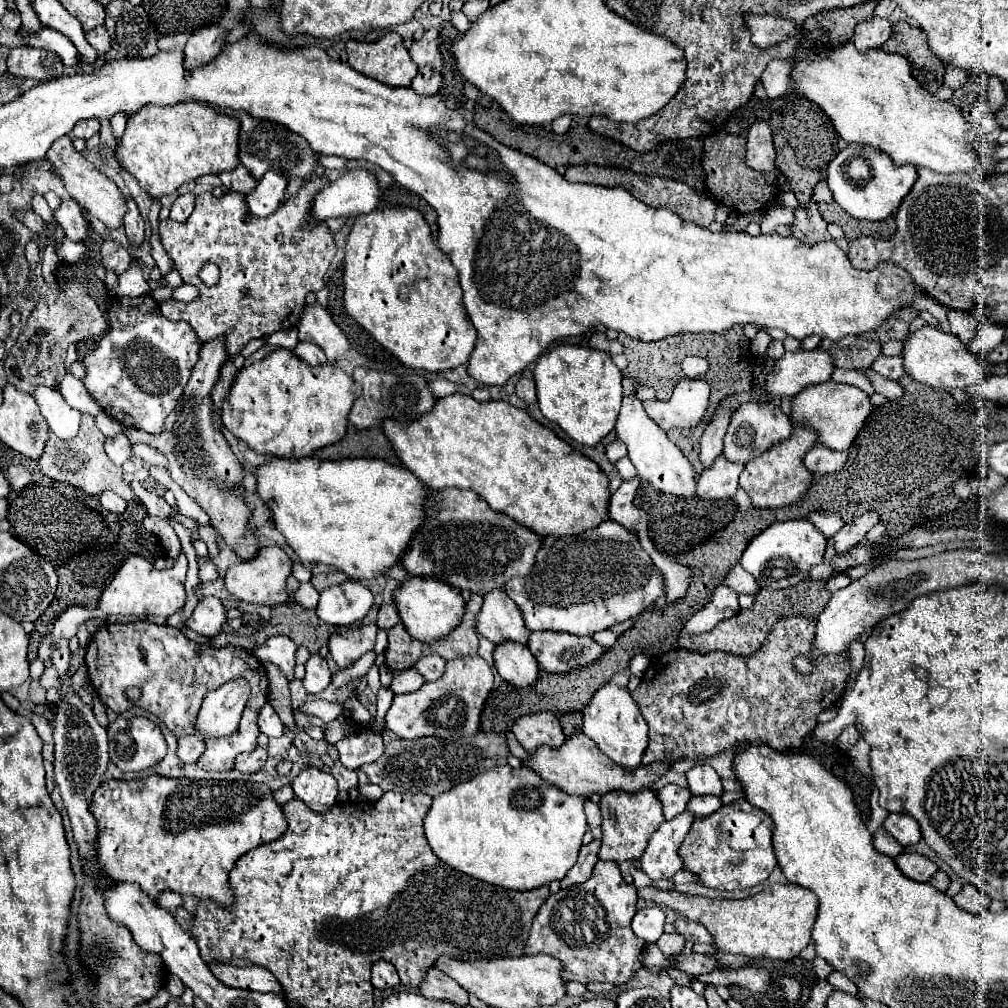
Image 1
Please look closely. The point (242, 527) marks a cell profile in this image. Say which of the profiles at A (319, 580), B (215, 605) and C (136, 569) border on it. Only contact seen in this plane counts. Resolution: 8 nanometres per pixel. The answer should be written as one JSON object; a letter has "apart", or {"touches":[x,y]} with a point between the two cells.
{"A":"apart","B":"apart","C":"apart"}

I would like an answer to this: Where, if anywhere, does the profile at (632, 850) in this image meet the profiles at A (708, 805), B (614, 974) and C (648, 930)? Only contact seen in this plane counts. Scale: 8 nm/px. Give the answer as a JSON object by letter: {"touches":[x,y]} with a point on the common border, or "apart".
{"A":"apart","B":{"touches":[608,860]},"C":"apart"}

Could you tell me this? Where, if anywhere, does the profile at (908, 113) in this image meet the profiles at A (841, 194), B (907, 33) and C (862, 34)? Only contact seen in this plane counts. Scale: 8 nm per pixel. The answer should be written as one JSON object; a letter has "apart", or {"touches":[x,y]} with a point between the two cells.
{"A":{"touches":[884,152]},"B":{"touches":[910,68]},"C":{"touches":[862,51]}}

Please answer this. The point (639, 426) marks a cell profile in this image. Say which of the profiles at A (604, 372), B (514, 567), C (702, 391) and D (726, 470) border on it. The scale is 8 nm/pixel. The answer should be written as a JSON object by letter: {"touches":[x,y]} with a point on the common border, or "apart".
{"A":{"touches":[618,411]},"B":"apart","C":{"touches":[651,418]},"D":{"touches":[696,487]}}

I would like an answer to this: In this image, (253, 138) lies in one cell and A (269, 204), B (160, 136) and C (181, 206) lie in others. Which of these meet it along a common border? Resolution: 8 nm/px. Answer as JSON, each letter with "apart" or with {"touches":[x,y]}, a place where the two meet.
{"A":{"touches":[276,170]},"B":{"touches":[238,131]},"C":"apart"}

